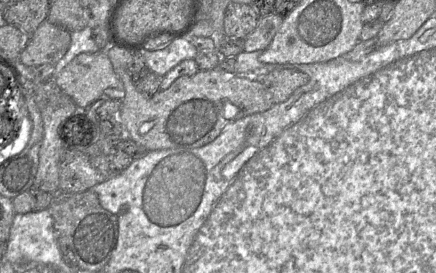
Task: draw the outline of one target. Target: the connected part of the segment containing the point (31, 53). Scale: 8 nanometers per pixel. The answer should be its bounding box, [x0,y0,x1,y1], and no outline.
[18,19,71,67]

